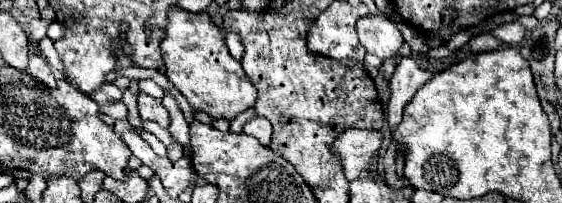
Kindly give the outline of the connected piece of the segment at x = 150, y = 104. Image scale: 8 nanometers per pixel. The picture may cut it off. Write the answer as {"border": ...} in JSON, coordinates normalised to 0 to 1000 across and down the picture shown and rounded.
{"border":[[[249,458],[246,468],[246,537],[249,537],[253,596],[278,596],[292,635],[302,616],[302,576],[299,576],[299,547],[288,527],[288,498]]]}

